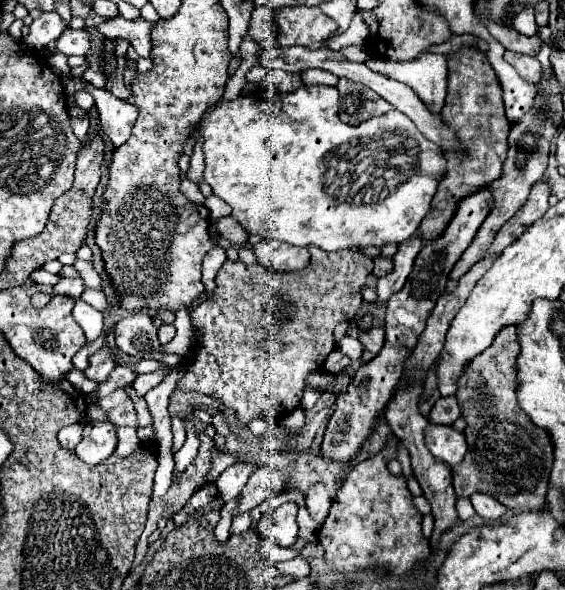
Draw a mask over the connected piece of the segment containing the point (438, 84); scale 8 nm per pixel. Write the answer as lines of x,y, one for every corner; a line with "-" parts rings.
421,54
421,58
415,58
413,62
389,62
387,58
369,58
365,64
373,72
381,72
393,80
399,80
407,86
411,86
417,96
423,100
433,114
441,114
445,106
445,96
447,96
447,58
441,54

